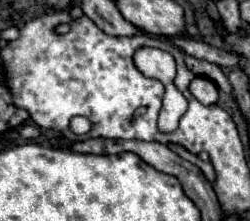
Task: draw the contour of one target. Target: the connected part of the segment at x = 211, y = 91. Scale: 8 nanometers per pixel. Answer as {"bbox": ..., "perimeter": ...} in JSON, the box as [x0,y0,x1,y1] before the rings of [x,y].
{"bbox":[189,77,219,105],"perimeter":[[[195,77],[195,79],[191,81],[189,89],[191,89],[193,97],[195,97],[197,101],[201,101],[203,105],[211,105],[211,103],[215,103],[217,97],[219,97],[217,85],[215,85],[211,79],[205,79],[205,77]]]}

